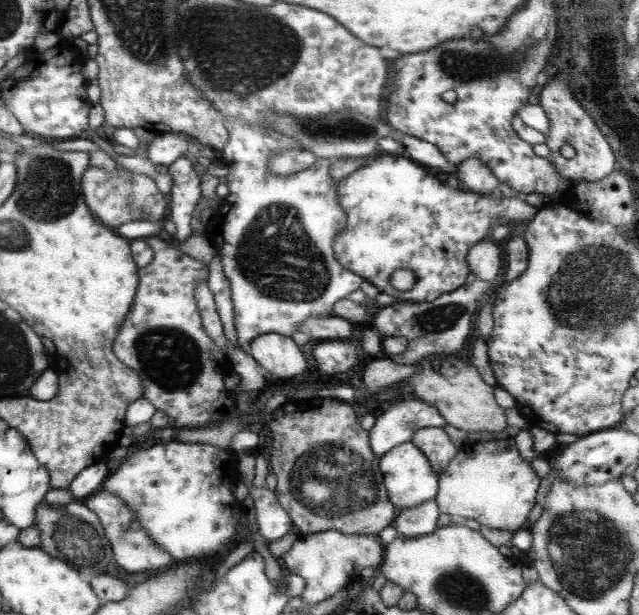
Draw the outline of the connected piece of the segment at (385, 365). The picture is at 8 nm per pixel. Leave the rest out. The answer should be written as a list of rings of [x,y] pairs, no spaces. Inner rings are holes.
[[[378,355],[365,365],[362,380],[367,390],[375,393],[391,386],[392,383],[406,379],[413,373],[415,373],[415,364],[397,364],[389,358]]]

